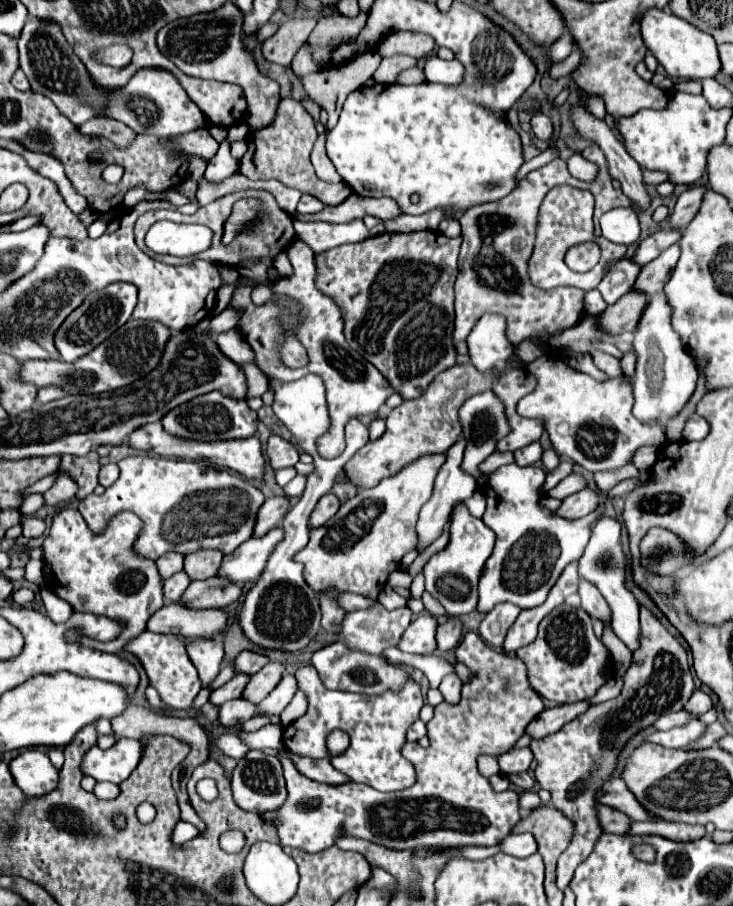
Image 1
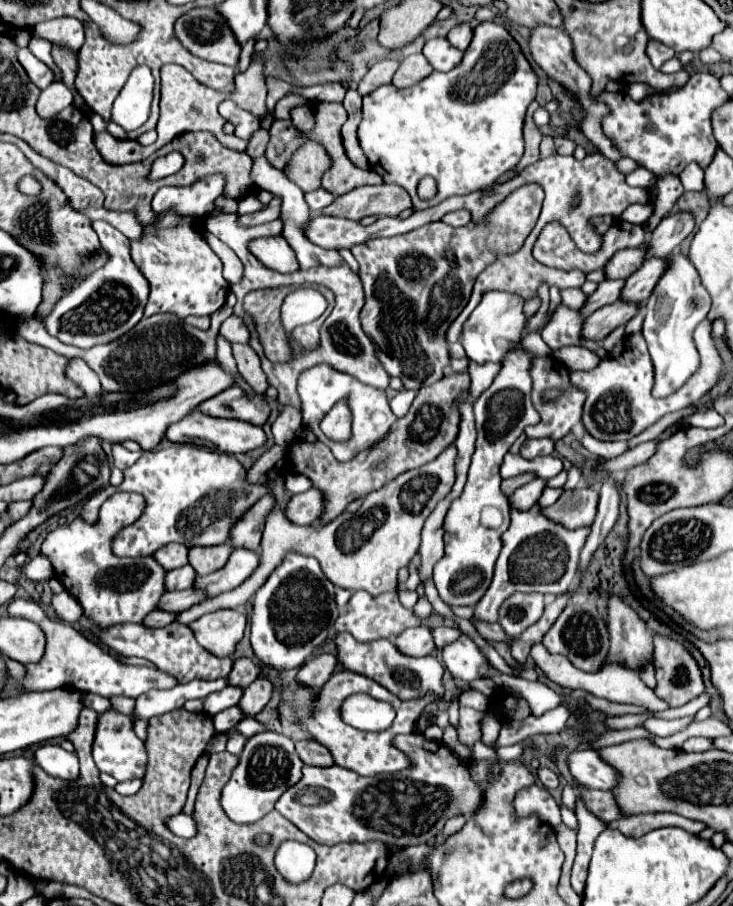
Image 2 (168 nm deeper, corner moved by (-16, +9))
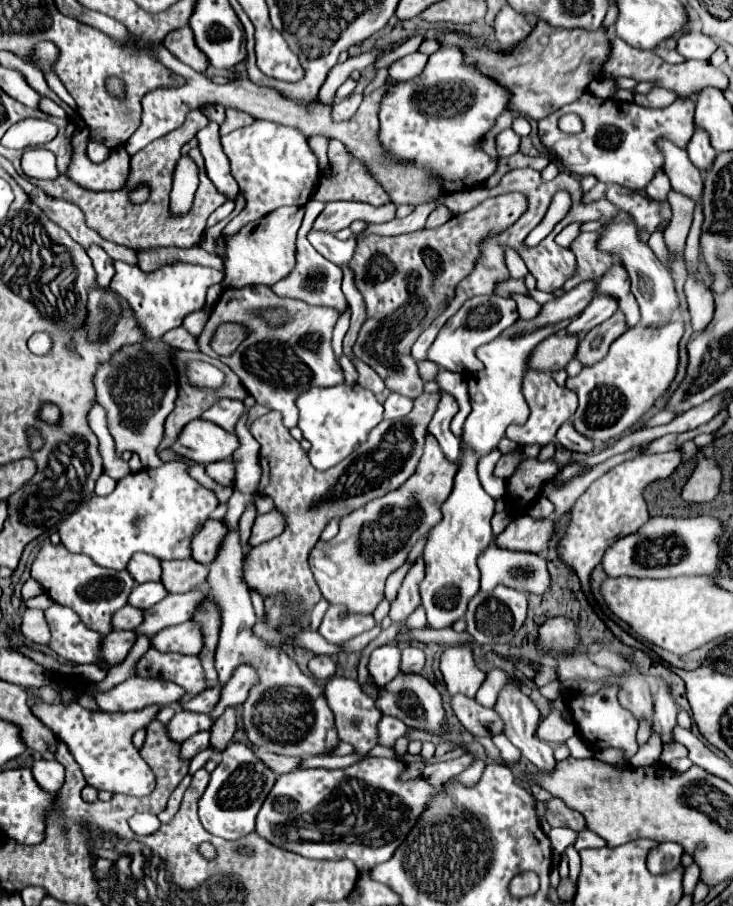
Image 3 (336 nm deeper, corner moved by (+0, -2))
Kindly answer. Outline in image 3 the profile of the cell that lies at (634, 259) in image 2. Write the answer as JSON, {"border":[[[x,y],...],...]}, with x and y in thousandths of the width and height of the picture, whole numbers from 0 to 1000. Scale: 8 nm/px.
{"border":[[[802,308],[791,315],[786,315],[780,321],[769,323],[764,330],[742,334],[739,343],[731,352],[726,352],[726,354],[707,352],[707,357],[701,357],[698,363],[688,365],[688,370],[715,368],[715,365],[723,365],[723,363],[731,363],[731,361],[742,361],[748,357],[759,357],[759,354],[772,352],[772,350],[783,350],[805,337],[810,326],[813,326],[813,308]]]}

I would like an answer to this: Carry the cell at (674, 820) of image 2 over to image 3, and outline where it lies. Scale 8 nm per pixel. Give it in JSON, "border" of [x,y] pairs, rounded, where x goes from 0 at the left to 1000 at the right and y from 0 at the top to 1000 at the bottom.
{"border":[[[797,915],[797,917],[791,917],[789,919],[789,926],[786,926],[786,930],[783,930],[783,935],[791,939],[791,937],[799,937],[799,935],[824,935],[827,933],[827,928],[819,924],[819,922],[813,922],[813,919],[808,919],[805,915]]]}

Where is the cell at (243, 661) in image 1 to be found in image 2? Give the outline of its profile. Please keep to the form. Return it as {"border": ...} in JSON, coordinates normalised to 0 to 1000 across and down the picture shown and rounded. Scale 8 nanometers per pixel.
{"border":[[[325,726],[308,751],[314,757],[325,757],[333,762],[338,755],[344,755],[352,748],[352,744],[355,744],[355,737],[341,726]]]}

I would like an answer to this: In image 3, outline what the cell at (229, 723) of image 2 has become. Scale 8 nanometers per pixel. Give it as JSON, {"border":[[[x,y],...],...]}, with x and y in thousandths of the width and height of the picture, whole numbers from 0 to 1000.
{"border":[[[273,807],[273,809],[262,811],[259,816],[254,816],[248,820],[248,836],[262,838],[267,831],[273,831],[276,827],[284,825],[284,818],[286,818],[286,807]]]}

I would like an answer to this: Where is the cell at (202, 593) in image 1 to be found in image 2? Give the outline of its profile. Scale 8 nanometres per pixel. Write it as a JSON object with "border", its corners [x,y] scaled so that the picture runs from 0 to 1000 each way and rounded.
{"border":[[[262,649],[243,651],[243,653],[224,653],[224,658],[218,660],[218,673],[248,675],[248,673],[254,673],[276,662],[278,662],[278,653],[270,653]]]}

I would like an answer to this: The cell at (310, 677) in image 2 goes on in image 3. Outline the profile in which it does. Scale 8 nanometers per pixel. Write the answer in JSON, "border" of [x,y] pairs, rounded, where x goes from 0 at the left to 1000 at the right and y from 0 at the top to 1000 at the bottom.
{"border":[[[428,723],[428,725],[423,727],[423,732],[420,732],[420,738],[423,738],[423,743],[426,743],[431,749],[445,752],[445,749],[450,749],[450,747],[456,745],[458,732],[456,732],[450,725],[445,725],[445,723]]]}

